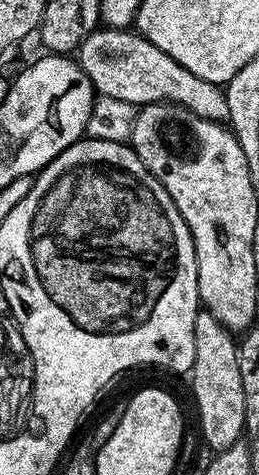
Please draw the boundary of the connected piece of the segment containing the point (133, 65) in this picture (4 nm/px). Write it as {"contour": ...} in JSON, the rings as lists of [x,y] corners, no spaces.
{"contour":[[[98,28],[91,31],[76,51],[76,61],[93,82],[94,91],[102,98],[127,100],[138,108],[153,102],[174,102],[185,106],[195,116],[210,118],[212,122],[224,123],[229,116],[227,96],[224,89],[213,82],[199,80],[195,72],[187,72],[179,60],[171,60],[167,52],[155,48],[147,40],[129,28]]]}

